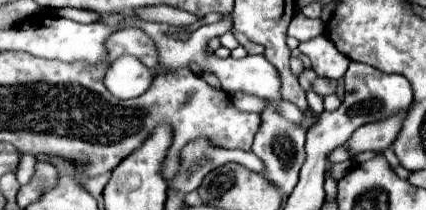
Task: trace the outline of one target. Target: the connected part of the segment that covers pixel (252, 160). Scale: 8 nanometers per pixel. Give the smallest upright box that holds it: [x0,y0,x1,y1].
[169,141,265,193]

